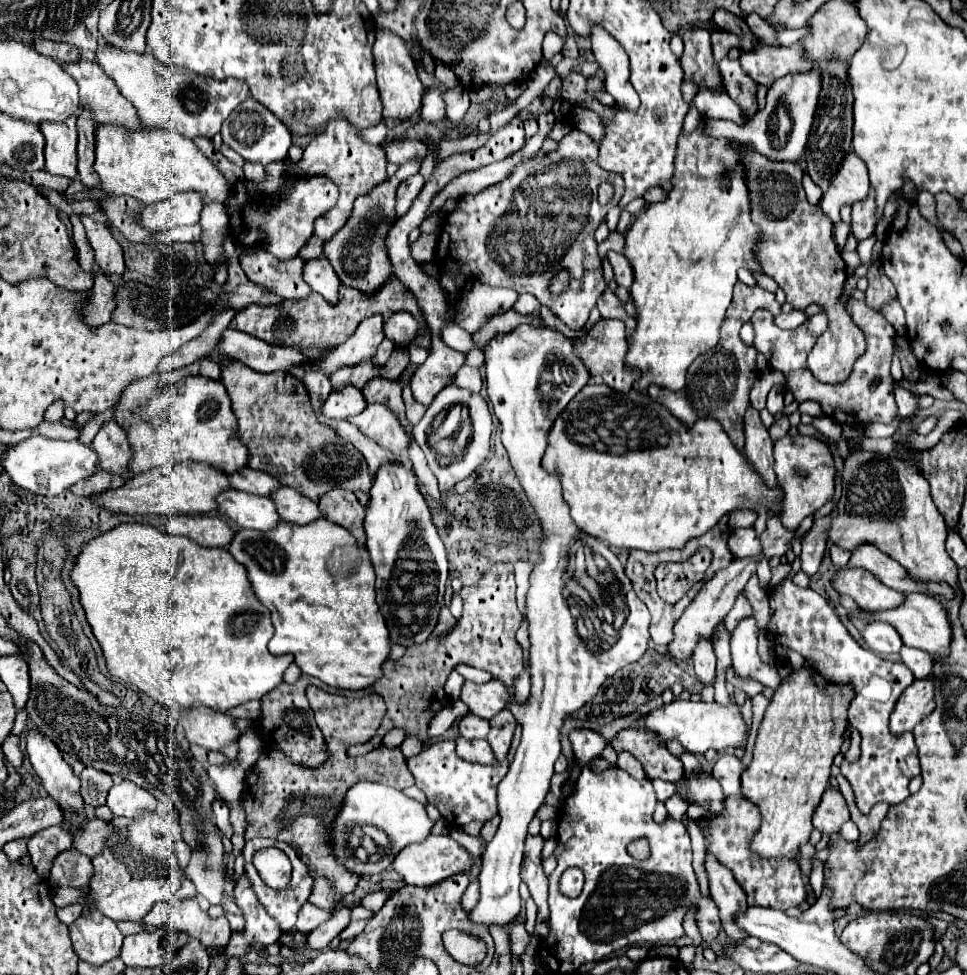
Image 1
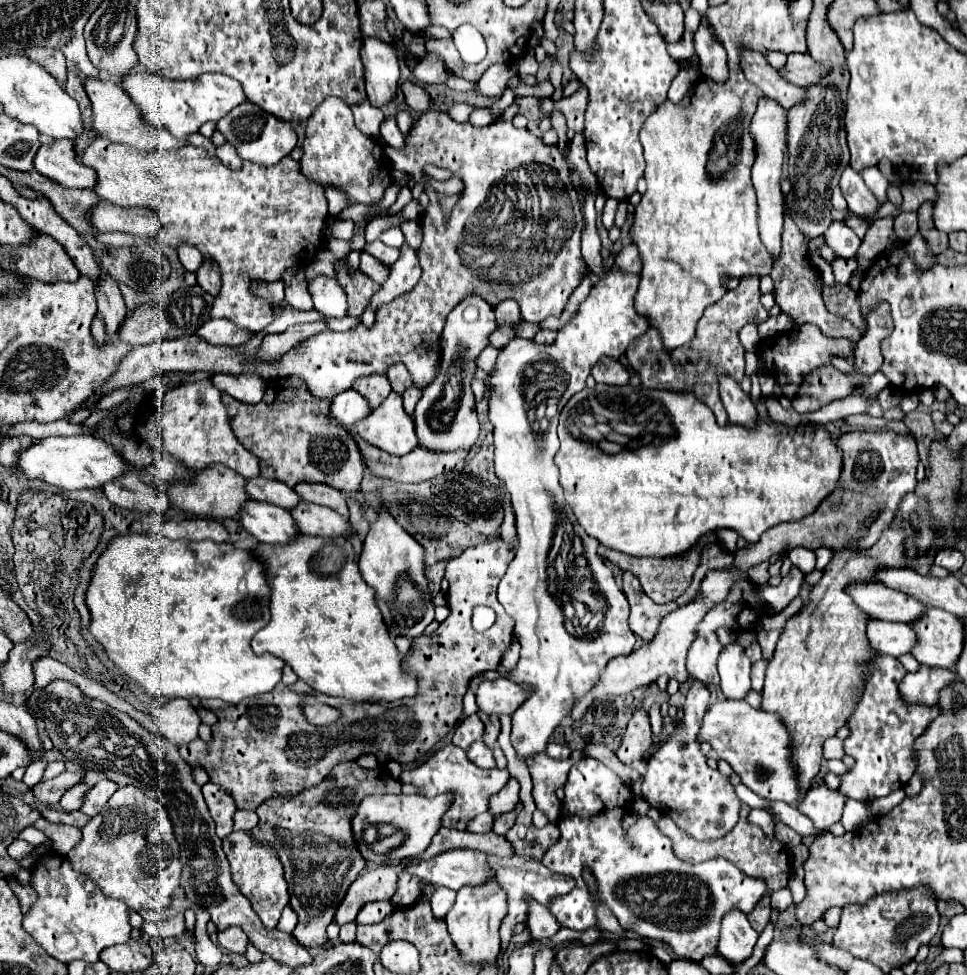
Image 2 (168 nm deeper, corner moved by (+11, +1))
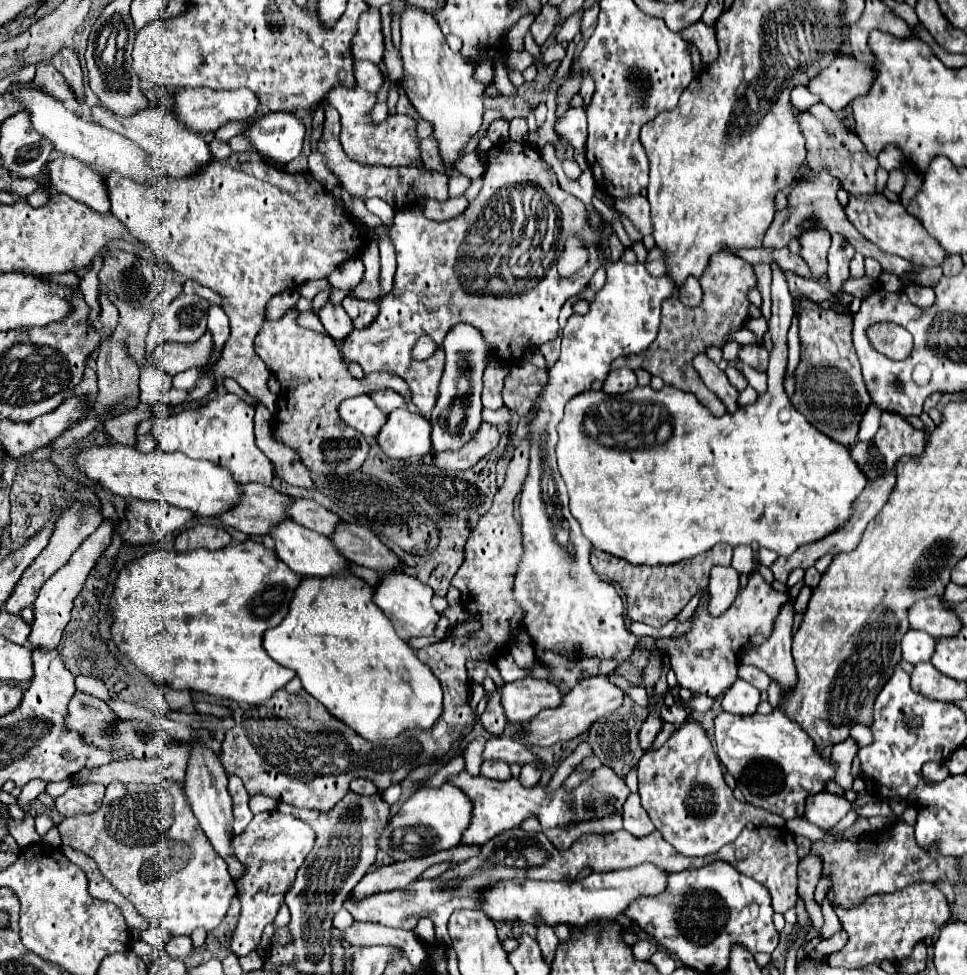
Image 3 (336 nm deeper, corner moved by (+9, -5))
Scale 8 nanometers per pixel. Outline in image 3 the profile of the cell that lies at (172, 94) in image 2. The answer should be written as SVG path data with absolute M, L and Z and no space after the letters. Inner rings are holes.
M182 89L178 91L178 99L174 105L174 115L190 127L194 133L210 133L222 127L228 121L240 121L256 115L258 111L258 97L248 89L236 89L236 91L202 91L202 89Z

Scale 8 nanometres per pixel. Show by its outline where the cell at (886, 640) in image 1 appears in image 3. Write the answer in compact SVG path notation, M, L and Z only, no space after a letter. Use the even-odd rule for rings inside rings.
M910 629L902 637L902 657L906 661L910 661L912 665L922 663L922 661L930 661L934 655L934 647L936 647L936 639L924 631Z

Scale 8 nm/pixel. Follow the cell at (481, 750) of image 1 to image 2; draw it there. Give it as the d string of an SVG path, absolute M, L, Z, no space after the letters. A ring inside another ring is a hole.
M476 741L476 743L472 743L470 745L470 749L468 749L468 759L474 763L474 765L478 765L478 767L494 767L496 763L494 763L494 757L492 757L492 751L488 751L488 747L482 743L482 741Z

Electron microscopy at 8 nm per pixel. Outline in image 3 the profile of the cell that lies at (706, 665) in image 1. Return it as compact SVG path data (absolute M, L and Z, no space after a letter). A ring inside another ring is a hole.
M696 721L682 723L672 737L660 747L650 749L638 763L638 793L642 807L662 837L682 855L706 857L732 843L746 823L762 827L784 827L786 821L770 811L750 807L736 801L732 789L724 781L722 765L714 747Z

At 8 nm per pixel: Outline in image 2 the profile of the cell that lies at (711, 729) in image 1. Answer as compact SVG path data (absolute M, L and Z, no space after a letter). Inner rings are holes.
M720 701L706 709L698 731L700 743L710 743L720 759L728 761L730 767L742 777L742 783L756 791L760 797L770 801L784 801L788 805L798 803L796 771L792 769L788 749L790 735L784 723L774 713L750 707L746 701Z

